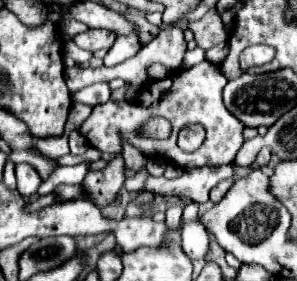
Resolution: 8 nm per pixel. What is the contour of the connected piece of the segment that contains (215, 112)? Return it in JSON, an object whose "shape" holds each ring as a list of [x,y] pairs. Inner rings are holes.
{"shape":[[[204,60],[202,64],[180,70],[178,74],[172,74],[168,78],[161,80],[150,80],[144,84],[140,90],[140,98],[136,102],[106,102],[96,108],[92,108],[92,114],[88,120],[82,124],[80,134],[88,140],[90,146],[98,148],[100,152],[120,152],[122,144],[120,142],[130,142],[134,148],[144,152],[146,158],[162,158],[176,162],[180,168],[200,168],[200,166],[222,166],[222,164],[232,164],[236,158],[236,152],[244,144],[242,130],[244,124],[236,120],[224,106],[222,88],[226,86],[226,78],[216,70],[214,64]],[[150,116],[162,116],[174,124],[172,132],[176,136],[170,136],[168,140],[150,140],[150,138],[140,138],[136,134],[136,128],[144,124]],[[212,122],[212,124],[210,124]],[[188,124],[204,124],[206,138],[204,144],[194,150],[194,152],[184,152],[178,148],[176,138],[180,128]],[[234,132],[234,134],[232,134]]]}

